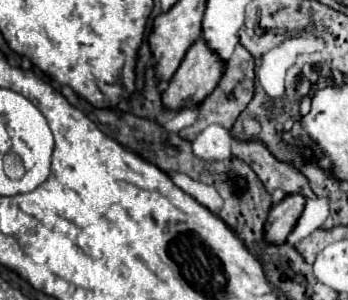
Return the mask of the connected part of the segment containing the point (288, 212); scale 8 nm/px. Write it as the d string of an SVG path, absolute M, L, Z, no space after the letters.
M287 195L281 203L273 205L263 229L265 241L271 245L285 243L287 235L291 233L303 211L303 205L305 205L305 197L301 195Z

